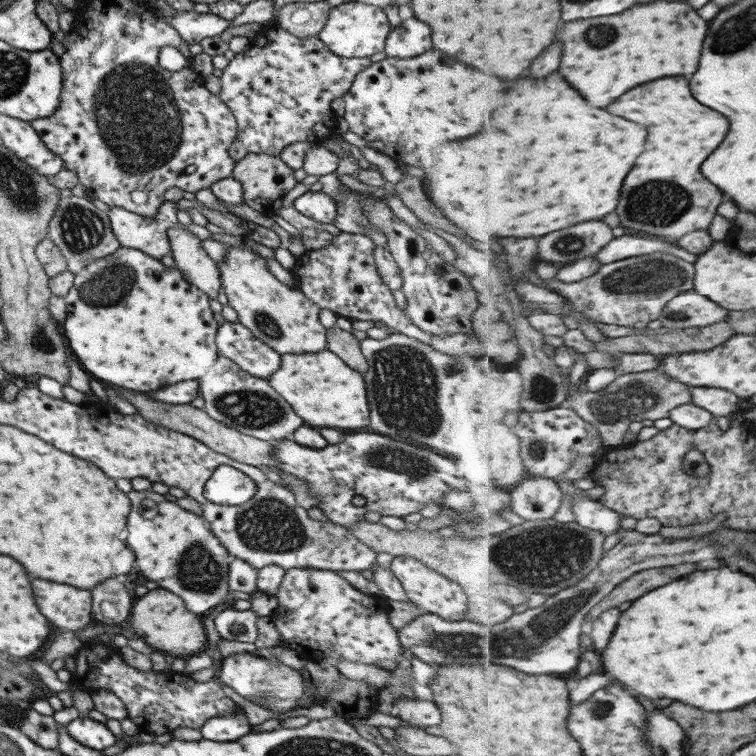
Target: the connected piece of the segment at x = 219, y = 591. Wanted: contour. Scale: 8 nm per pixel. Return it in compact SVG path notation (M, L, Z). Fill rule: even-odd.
M131 489L127 494L131 512L127 518L127 546L135 554L135 564L139 572L157 586L173 592L184 602L185 608L193 614L201 614L228 599L228 564L231 556L223 548L219 539L210 531L200 516L185 511L177 504L167 501L162 494L150 489L137 492Z

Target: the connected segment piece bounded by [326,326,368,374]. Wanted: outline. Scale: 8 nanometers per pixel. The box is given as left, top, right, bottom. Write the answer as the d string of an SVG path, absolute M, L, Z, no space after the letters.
M339 327L326 329L326 349L338 356L349 368L364 374L368 366L361 354L359 341Z

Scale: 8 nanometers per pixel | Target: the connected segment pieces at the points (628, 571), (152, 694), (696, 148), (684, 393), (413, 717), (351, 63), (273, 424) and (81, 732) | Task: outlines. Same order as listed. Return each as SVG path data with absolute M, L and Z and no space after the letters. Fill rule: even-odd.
M617 530L618 535L621 535L619 542L605 552L604 557L599 561L598 567L589 576L583 579L574 587L562 590L553 596L547 597L547 600L536 608L530 608L520 613L514 613L506 621L495 624L481 624L478 618L468 620L463 618L458 621L446 621L439 618L437 615L429 613L417 615L409 624L396 630L400 645L402 648L407 648L411 652L412 657L417 657L419 660L434 666L440 664L460 664L460 665L475 665L475 664L503 664L503 666L511 666L517 670L525 670L527 674L571 674L577 669L582 659L583 649L581 647L581 634L585 632L587 625L583 621L583 617L587 616L591 609L601 602L605 596L612 590L627 580L633 574L637 574L639 570L645 568L653 568L653 566L671 566L679 562L703 562L703 560L711 560L717 558L717 550L713 544L709 544L707 540L671 540L657 535L645 535L636 530Z
M84 643L73 660L76 669L71 673L70 686L84 693L97 689L110 690L121 699L129 720L138 727L139 732L148 732L160 739L169 737L170 732L179 726L200 730L200 726L212 716L234 715L241 711L212 678L207 682L196 682L177 667L167 671L137 670L123 663L119 648L110 643Z
M673 76L671 80L655 80L655 84L643 84L643 88L635 88L635 92L629 92L627 96L623 96L623 100L611 104L611 112L615 112L617 116L627 116L627 120L647 124L647 128L651 128L651 144L647 144L645 156L639 158L639 164L635 164L635 172L627 176L627 184L623 186L623 200L617 212L619 218L623 220L623 226L653 236L663 236L663 239L672 242L677 242L687 232L709 230L723 202L723 192L703 176L701 164L725 140L731 124L727 116L695 100L689 88L689 80L683 76ZM663 180L665 180L665 216L663 216Z
M661 369L619 374L614 384L602 392L576 392L576 387L569 386L569 396L566 405L575 410L583 420L591 423L601 433L604 447L607 450L622 446L625 432L629 430L631 422L642 420L660 420L670 418L670 413L678 406L692 403L692 387L683 382L673 380Z
M398 697L392 706L395 716L414 727L439 724L439 710L433 701Z
M267 26L266 28L261 28L260 32L250 40L250 46L247 51L236 53L236 55L229 60L227 66L222 70L222 75L219 78L221 84L221 90L217 95L222 103L231 111L231 114L234 116L236 120L236 127L238 128L236 137L234 138L234 142L230 144L230 147L227 149L228 155L231 157L231 160L234 162L239 162L247 153L259 154L263 152L268 154L269 156L277 157L278 154L291 143L298 142L317 142L322 141L325 138L329 138L334 135L335 127L334 127L334 113L331 111L329 104L331 104L331 100L335 100L335 98L342 97L351 86L355 75L358 72L361 72L364 68L367 68L371 62L368 57L365 58L343 58L339 55L333 54L329 51L323 42L319 40L317 37L306 37L306 38L296 38L283 30L279 26Z
M216 355L207 375L199 378L199 395L203 398L203 411L225 426L233 426L247 436L262 441L292 440L292 434L301 426L301 418L289 408L289 404L273 391L267 380L255 378L243 372L223 355Z
M87 716L71 720L66 724L66 729L68 736L76 743L96 751L118 743L106 724L89 719Z

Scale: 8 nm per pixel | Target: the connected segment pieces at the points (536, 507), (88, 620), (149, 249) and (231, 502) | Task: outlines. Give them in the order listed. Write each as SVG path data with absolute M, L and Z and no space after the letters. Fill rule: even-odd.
M530 475L512 491L512 510L519 521L551 520L564 501L554 478Z
M31 580L35 604L39 612L57 628L72 631L92 624L91 596L87 590L55 584L47 580Z
M165 201L155 216L145 217L127 212L118 206L109 206L110 229L123 248L134 248L159 260L169 254L170 244L166 235L172 226L178 226L175 212L177 201Z
M218 469L204 482L202 495L218 505L237 506L255 494L255 483L241 471Z

